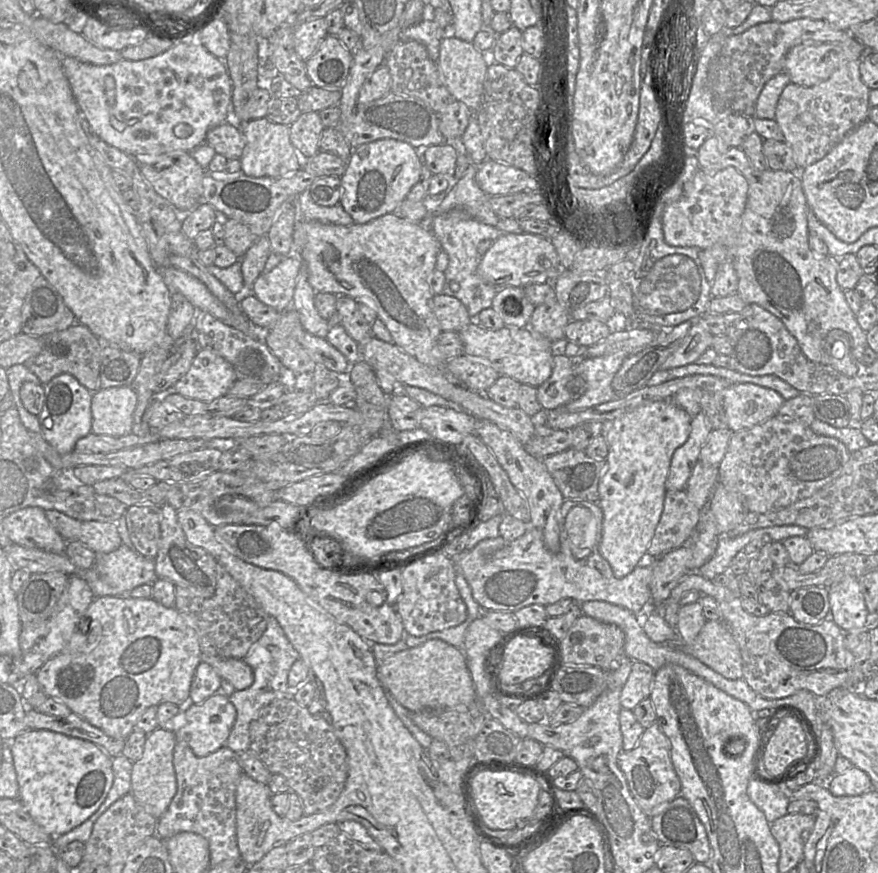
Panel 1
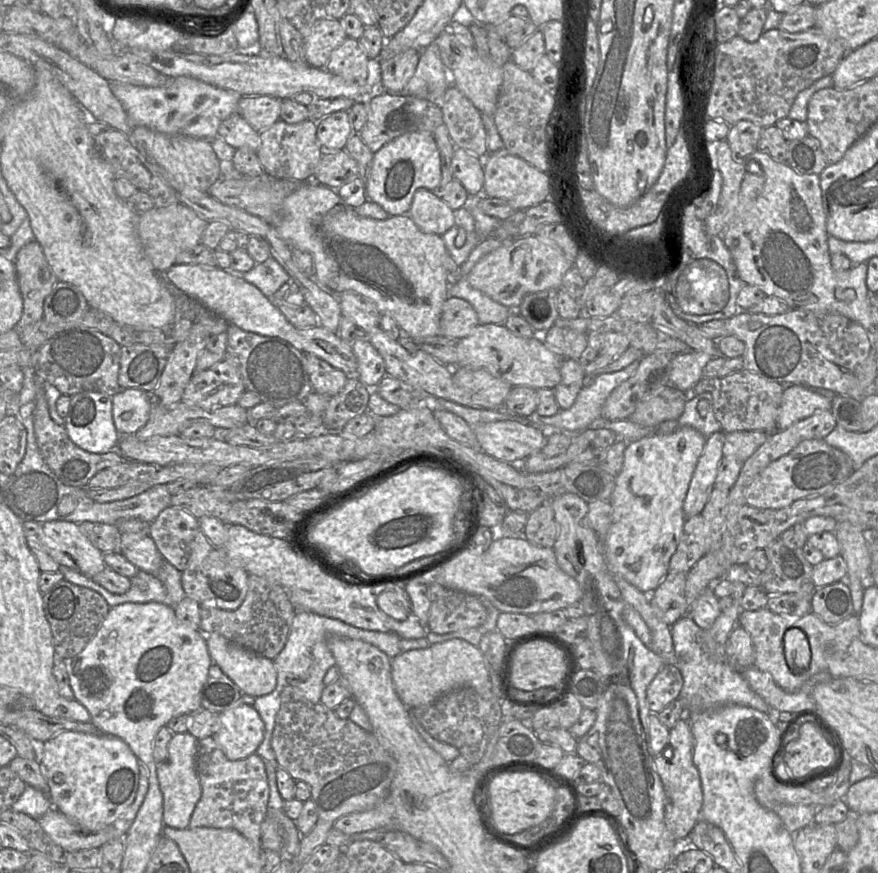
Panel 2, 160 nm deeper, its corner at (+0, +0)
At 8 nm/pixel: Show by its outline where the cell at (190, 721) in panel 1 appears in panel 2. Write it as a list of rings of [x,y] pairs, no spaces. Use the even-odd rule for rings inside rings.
[[[241,703],[220,713],[220,728],[212,736],[229,760],[256,754],[265,736],[265,724],[257,710]]]

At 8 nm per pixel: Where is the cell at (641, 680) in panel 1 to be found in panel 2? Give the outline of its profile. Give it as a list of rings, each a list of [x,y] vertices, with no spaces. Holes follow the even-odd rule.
[[[670,664],[663,666],[647,688],[650,711],[654,714],[661,712],[679,698],[682,687],[683,677],[680,670]]]

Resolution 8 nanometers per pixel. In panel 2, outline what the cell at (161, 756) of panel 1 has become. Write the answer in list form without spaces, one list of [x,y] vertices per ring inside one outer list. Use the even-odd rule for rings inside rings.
[[[188,732],[175,733],[168,743],[167,751],[167,760],[156,763],[157,779],[163,796],[163,823],[175,829],[189,828],[191,815],[202,795],[196,772],[198,739]]]

